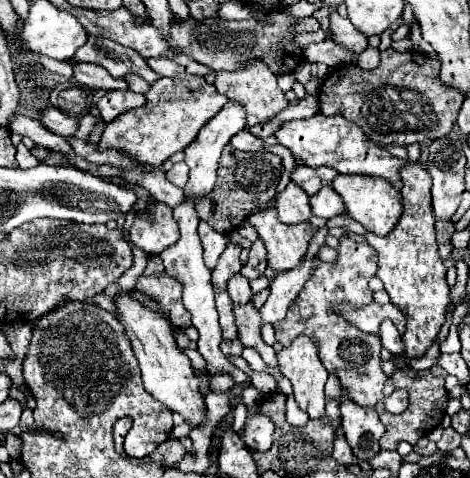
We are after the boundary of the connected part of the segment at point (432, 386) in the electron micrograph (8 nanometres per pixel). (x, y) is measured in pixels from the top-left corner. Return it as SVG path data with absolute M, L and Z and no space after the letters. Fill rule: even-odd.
M404 366L404 368L396 368L394 374L386 380L386 386L384 386L384 396L392 394L394 388L402 388L408 392L408 408L400 414L400 416L394 416L394 414L388 414L384 410L384 404L378 402L376 404L376 412L382 420L382 424L386 426L386 432L380 440L380 448L384 450L396 450L396 446L406 440L410 444L416 444L418 438L430 434L436 426L440 426L444 414L446 414L446 406L448 406L448 392L444 388L444 378L436 378L430 374L430 370L414 370L410 366Z

